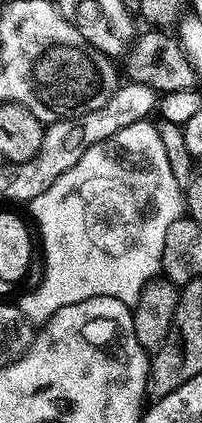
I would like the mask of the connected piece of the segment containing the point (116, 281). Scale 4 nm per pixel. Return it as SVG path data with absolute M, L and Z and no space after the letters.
M150 120L138 121L129 123L129 127L121 127L121 131L117 131L117 135L109 135L109 139L89 147L89 151L85 151L85 155L81 155L81 159L77 159L77 163L73 163L73 167L69 167L69 171L65 171L65 175L58 177L48 189L41 191L41 195L37 195L29 202L29 209L31 209L32 215L39 220L39 233L43 236L43 282L36 289L29 290L23 298L18 298L17 304L19 310L25 315L25 319L31 322L32 326L39 327L54 313L61 311L61 307L69 307L73 303L81 303L94 297L112 297L134 307L139 301L145 283L160 276L165 251L165 231L169 231L169 227L178 217L184 216L185 189L173 177L165 146L156 126Z

